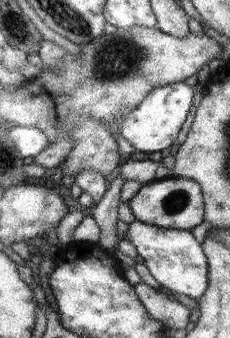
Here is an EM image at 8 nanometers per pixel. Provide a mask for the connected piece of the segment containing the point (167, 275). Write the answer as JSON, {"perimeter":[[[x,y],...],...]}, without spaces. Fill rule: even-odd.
{"perimeter":[[[136,220],[126,227],[122,238],[132,243],[137,252],[137,259],[146,266],[160,288],[168,288],[170,292],[178,292],[194,300],[200,299],[208,285],[208,266],[201,244],[195,240],[190,231],[160,228]]]}

